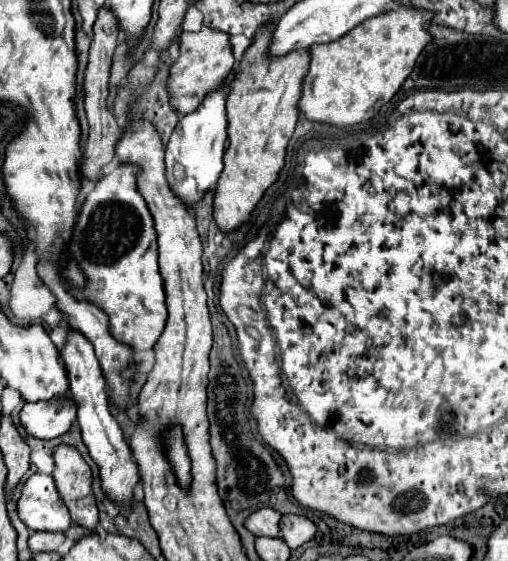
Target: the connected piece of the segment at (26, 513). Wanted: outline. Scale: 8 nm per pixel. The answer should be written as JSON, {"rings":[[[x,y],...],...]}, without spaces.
{"rings":[[[38,472],[32,474],[22,488],[18,514],[24,524],[36,532],[66,532],[72,526],[72,518],[52,476]]]}

